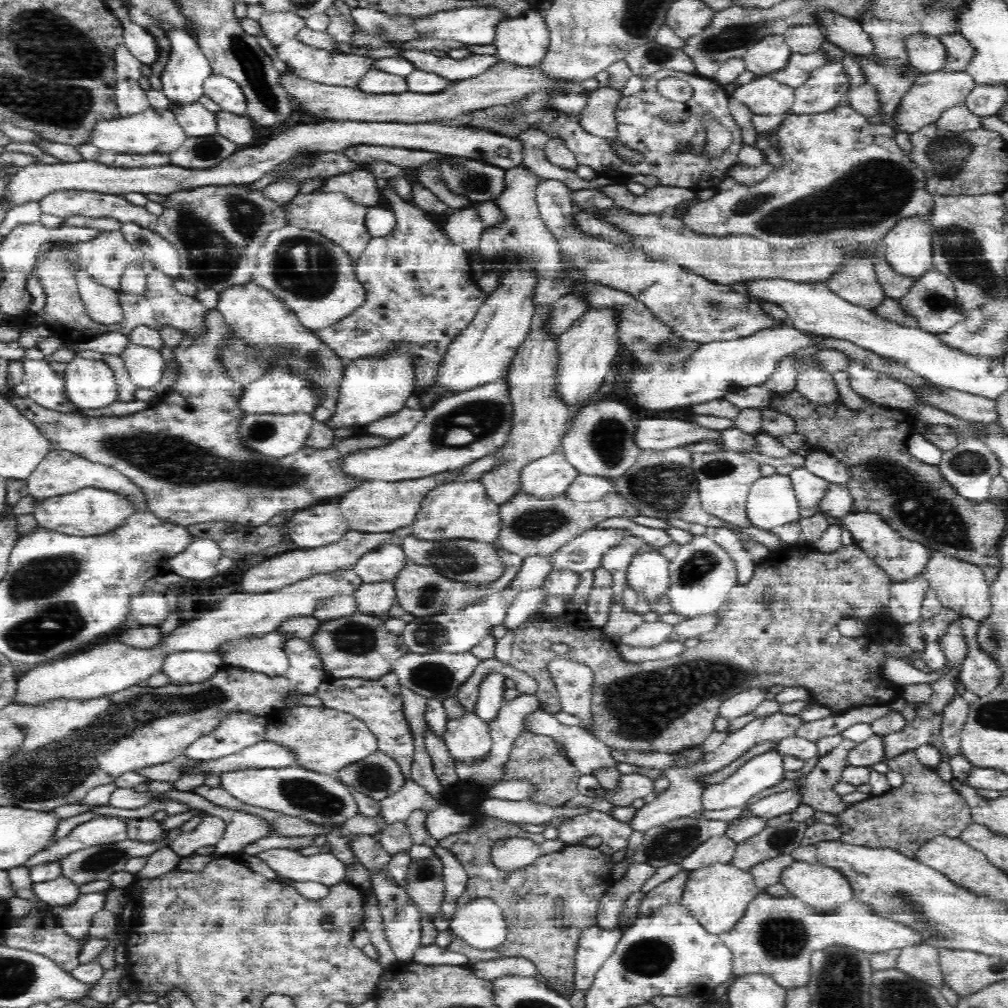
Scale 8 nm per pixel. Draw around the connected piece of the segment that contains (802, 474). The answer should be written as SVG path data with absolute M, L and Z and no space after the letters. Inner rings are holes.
M799 467L790 473L796 494L803 510L814 511L832 488L832 482L822 476L816 476L806 467Z

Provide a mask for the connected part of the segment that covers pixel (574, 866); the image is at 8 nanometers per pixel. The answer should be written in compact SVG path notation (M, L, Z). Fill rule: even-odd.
M486 816L486 822L480 824L480 826L474 826L466 832L462 832L462 834L454 834L454 836L448 836L448 838L439 841L440 846L448 848L456 855L456 858L463 864L468 873L468 886L464 894L455 902L458 909L476 899L490 900L496 903L501 910L507 927L504 940L496 948L478 948L458 941L453 941L445 947L450 952L463 954L469 960L480 960L480 958L492 960L500 957L528 958L537 966L539 974L552 988L560 994L572 995L575 990L575 974L577 971L578 936L584 928L597 924L597 909L600 899L603 898L604 893L608 892L608 888L615 881L611 870L614 864L610 861L609 856L605 856L597 848L588 848L577 844L562 851L538 856L531 866L511 871L496 867L491 858L491 847L500 840L516 837L531 840L534 844L539 845L545 841L542 833L529 834L515 824L509 824L507 821L490 816Z

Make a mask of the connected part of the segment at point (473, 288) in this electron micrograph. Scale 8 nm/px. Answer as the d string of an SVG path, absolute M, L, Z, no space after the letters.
M379 189L379 193L384 204L388 204L388 208L396 214L397 225L386 236L372 237L356 259L360 282L368 292L367 303L332 325L314 330L314 334L320 343L328 346L345 361L381 352L389 348L390 341L408 337L408 341L416 345L415 352L419 353L417 388L420 388L436 377L438 365L448 346L472 323L487 294L474 277L470 251L450 242L425 212L413 202L404 200L394 189Z

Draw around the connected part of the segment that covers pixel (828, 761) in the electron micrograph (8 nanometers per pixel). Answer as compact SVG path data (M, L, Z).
M843 739L832 751L819 758L812 772L803 780L808 787L804 794L805 804L812 805L816 811L838 815L844 814L852 806L834 793L833 786L841 780L847 766L846 756L856 745L851 740Z

